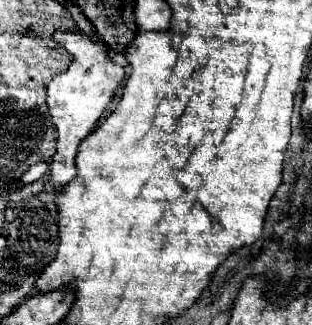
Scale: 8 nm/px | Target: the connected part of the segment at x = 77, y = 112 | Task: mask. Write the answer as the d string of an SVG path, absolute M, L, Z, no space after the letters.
M57 30L53 38L61 42L63 48L73 56L67 72L55 76L47 86L47 108L57 128L57 150L51 158L49 174L55 188L63 188L77 174L77 166L75 166L77 144L97 126L99 118L109 108L115 92L121 88L119 82L125 82L125 68L115 64L107 56L107 52L83 32Z

